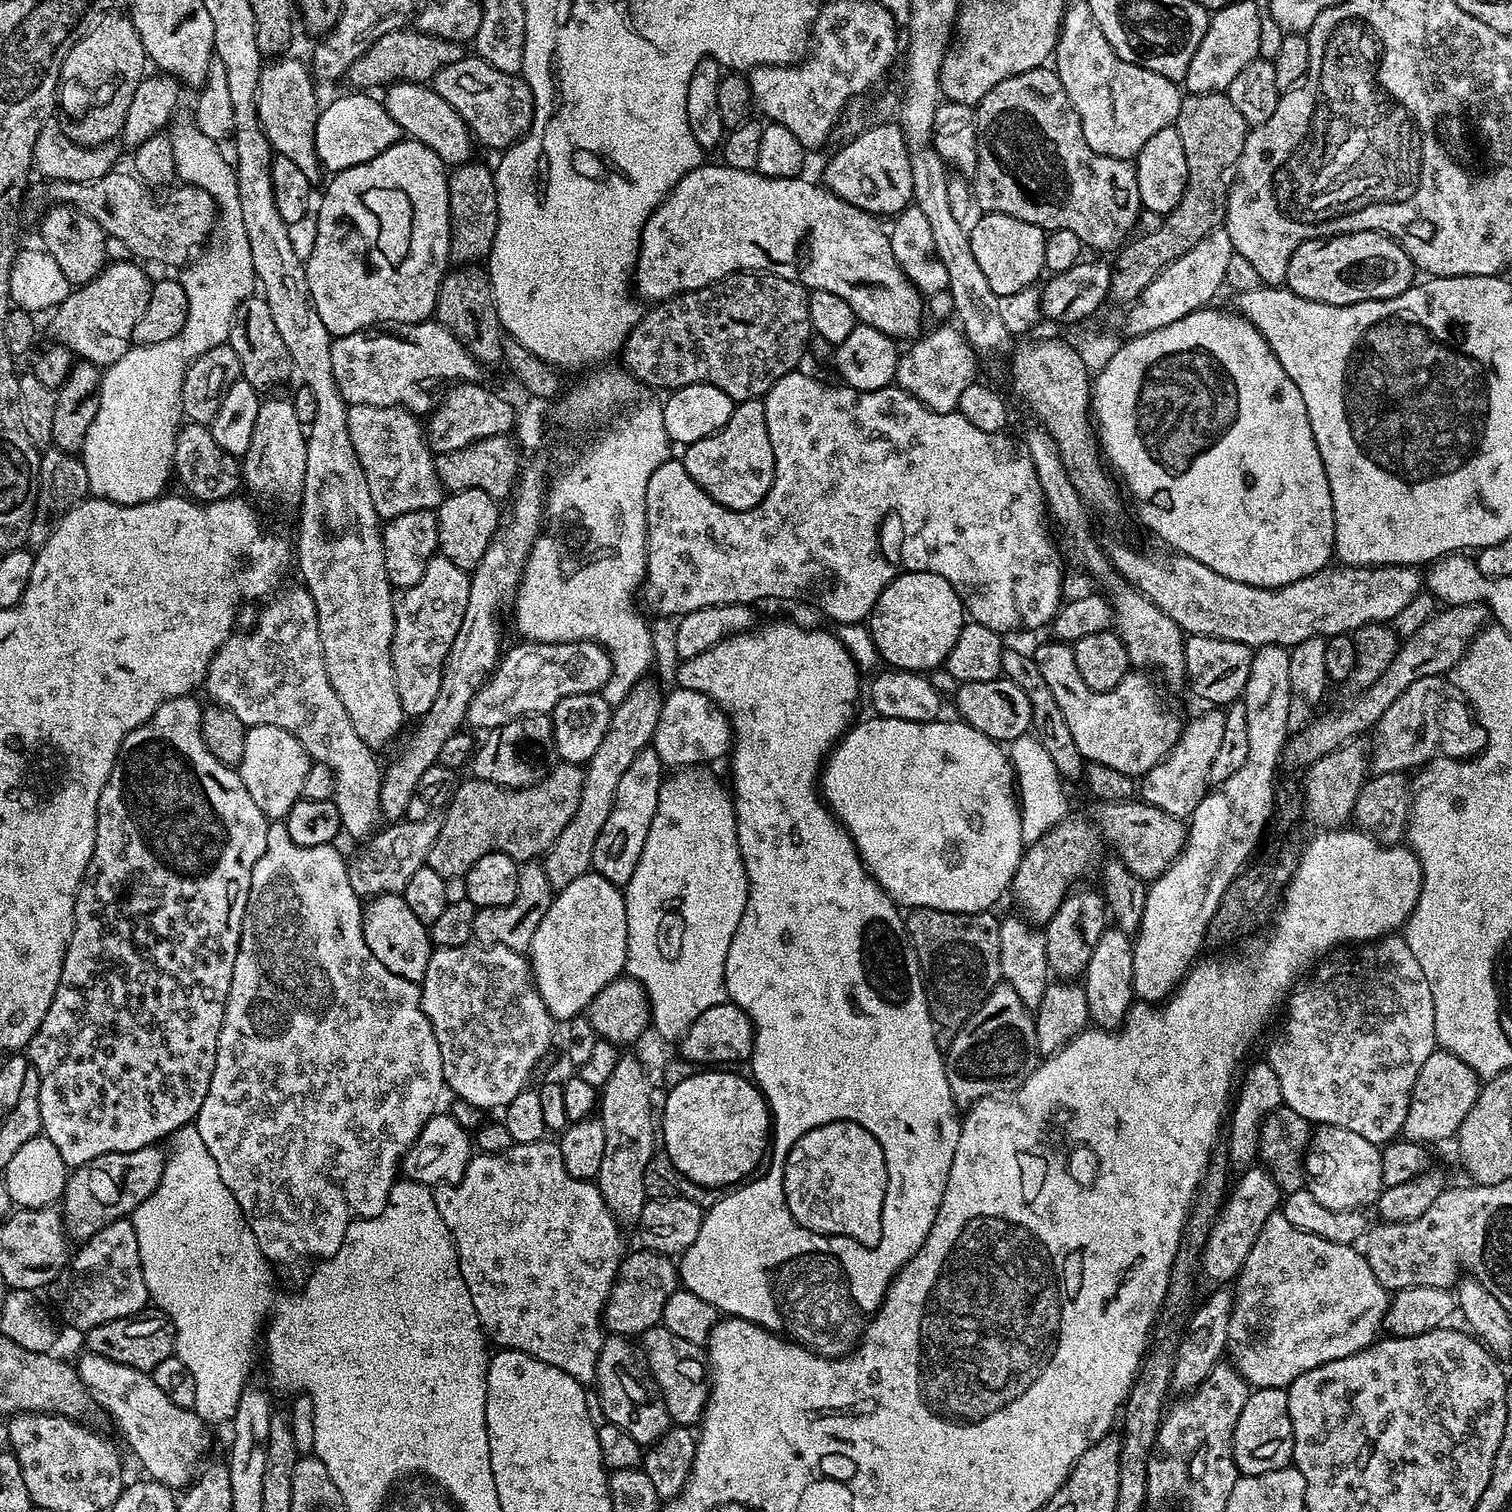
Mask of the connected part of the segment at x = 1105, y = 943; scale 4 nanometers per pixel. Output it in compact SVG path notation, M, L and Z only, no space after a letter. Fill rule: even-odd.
M1115 926L1105 927L1094 954L1090 954L1088 969L1082 973L1082 987L1088 1003L1088 1014L1095 1027L1115 1030L1124 1023L1129 1008L1134 1003L1132 979L1134 978L1133 937Z

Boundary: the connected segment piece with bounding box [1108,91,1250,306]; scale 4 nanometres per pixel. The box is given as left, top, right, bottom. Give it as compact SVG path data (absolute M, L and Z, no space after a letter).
M1212 91L1185 95L1181 99L1178 118L1174 127L1178 138L1182 138L1182 154L1186 154L1186 170L1188 171L1182 202L1178 202L1175 210L1159 221L1160 225L1153 232L1129 239L1115 253L1117 256L1116 260L1111 261L1112 273L1110 274L1110 290L1108 291L1108 300L1111 303L1124 304L1123 306L1131 305L1142 294L1142 290L1146 290L1146 286L1150 286L1180 255L1186 254L1191 248L1198 246L1198 242L1202 242L1202 238L1206 238L1211 232L1217 231L1223 225L1224 215L1228 209L1230 173L1240 160L1242 146L1246 142L1250 126L1246 122L1246 118L1242 118L1242 114L1238 114L1234 102L1230 102L1227 94L1223 91Z

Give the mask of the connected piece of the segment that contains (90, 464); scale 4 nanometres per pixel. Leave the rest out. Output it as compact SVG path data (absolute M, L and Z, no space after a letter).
M195 123L180 124L171 129L174 158L176 159L176 175L185 185L201 188L210 194L216 203L218 223L211 237L212 249L205 254L204 260L196 258L179 273L180 284L186 290L188 314L182 330L161 344L141 344L129 348L127 354L118 358L118 362L107 365L100 378L100 405L98 414L86 434L86 442L82 449L82 461L86 466L88 490L93 497L109 500L115 504L146 504L155 500L165 491L168 476L173 475L172 455L176 445L176 434L182 424L180 395L186 370L206 350L214 350L214 346L228 343L228 335L232 329L232 319L236 317L236 308L241 302L253 295L257 287L254 258L250 254L250 238L246 238L246 226L242 222L242 202L236 181L236 169L219 152L217 141L211 140L200 132Z

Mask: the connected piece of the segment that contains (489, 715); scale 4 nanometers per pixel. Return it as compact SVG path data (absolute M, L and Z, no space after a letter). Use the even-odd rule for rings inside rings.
M581 640L578 644L537 644L535 642L519 642L512 649L503 653L494 671L477 687L474 698L468 703L467 723L473 729L491 730L509 724L522 716L548 714L555 704L562 702L570 694L586 694L600 692L608 679L612 677L612 657L605 648L592 644L589 640Z

